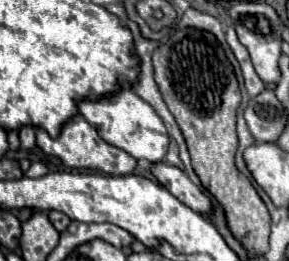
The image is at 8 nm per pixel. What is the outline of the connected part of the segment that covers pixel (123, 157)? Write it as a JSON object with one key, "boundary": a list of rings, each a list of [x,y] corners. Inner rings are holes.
{"boundary":[[[73,115],[63,127],[61,127],[61,133],[53,139],[47,135],[45,129],[37,127],[35,129],[35,135],[37,135],[37,145],[47,153],[47,155],[55,155],[59,157],[65,165],[69,167],[91,167],[91,169],[101,169],[105,173],[111,173],[111,175],[127,175],[135,169],[137,161],[133,157],[129,157],[129,153],[125,153],[123,149],[117,149],[113,145],[109,145],[107,141],[101,141],[99,133],[93,129],[93,125],[89,125],[85,121],[83,115]]]}

